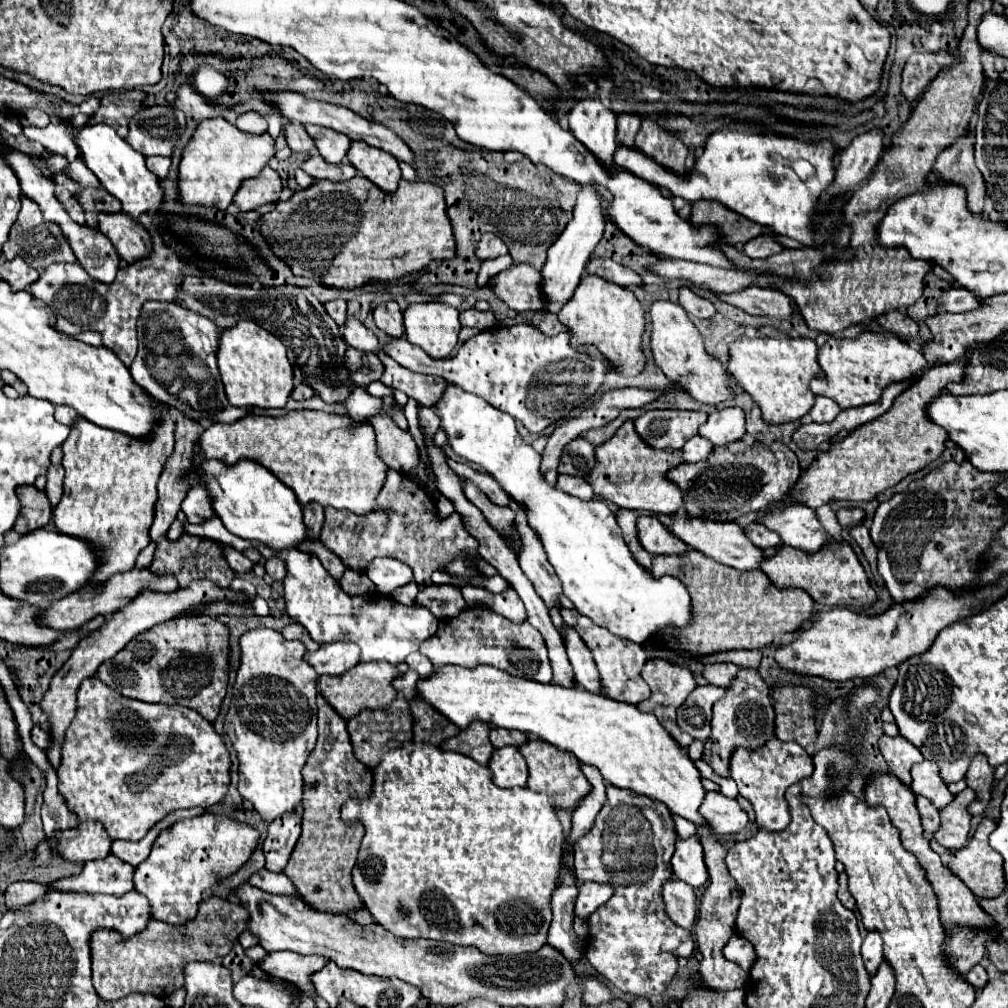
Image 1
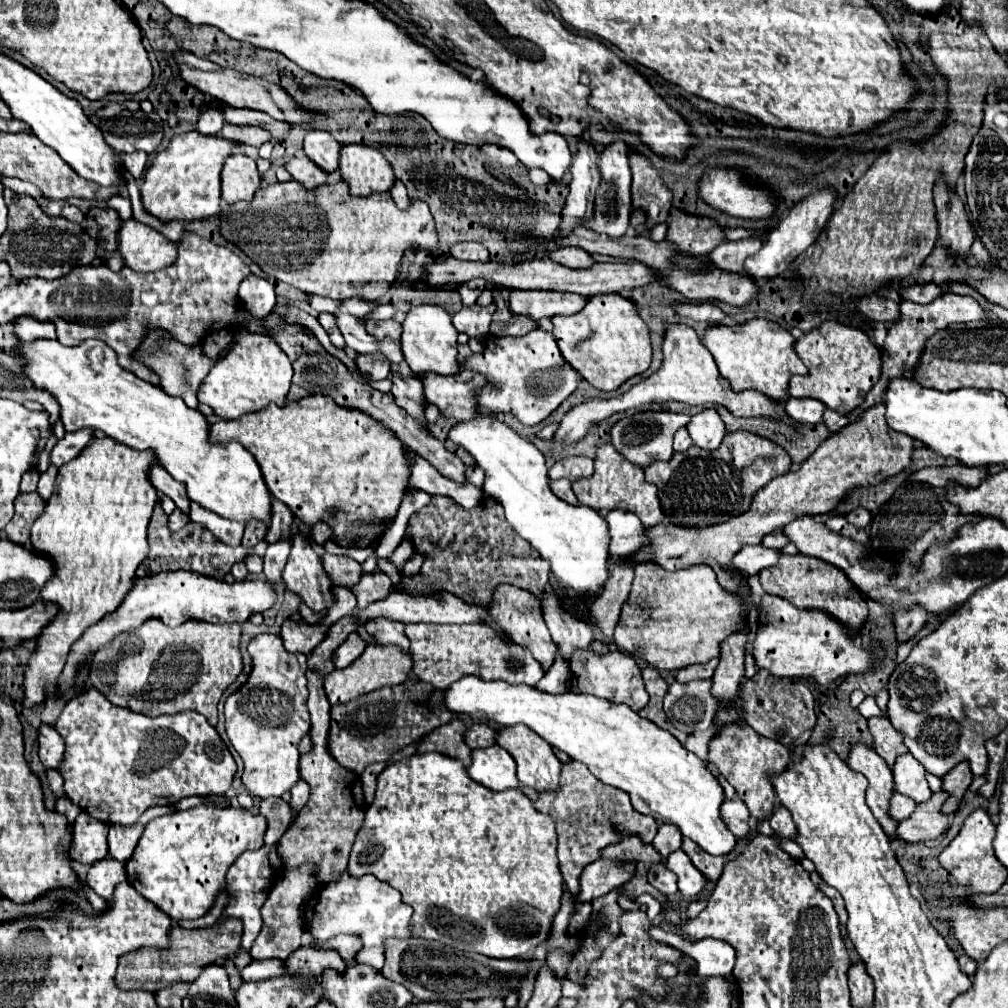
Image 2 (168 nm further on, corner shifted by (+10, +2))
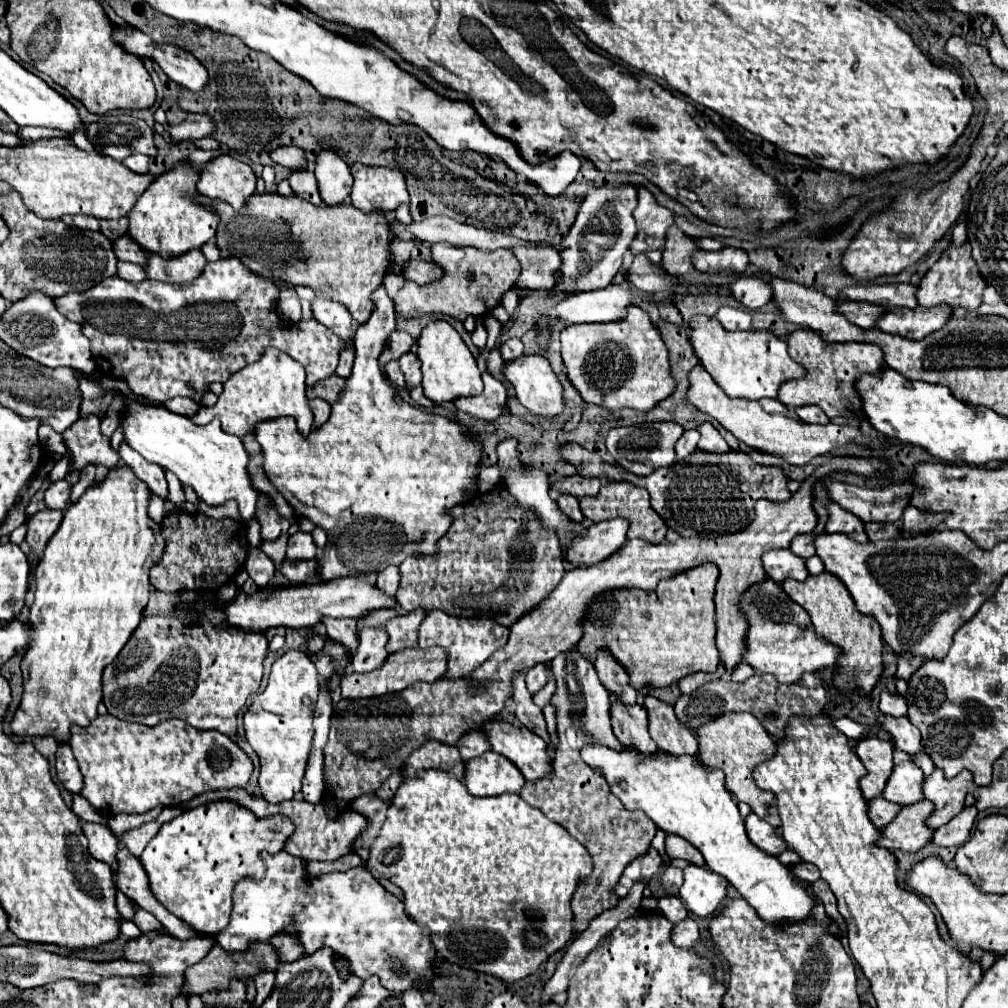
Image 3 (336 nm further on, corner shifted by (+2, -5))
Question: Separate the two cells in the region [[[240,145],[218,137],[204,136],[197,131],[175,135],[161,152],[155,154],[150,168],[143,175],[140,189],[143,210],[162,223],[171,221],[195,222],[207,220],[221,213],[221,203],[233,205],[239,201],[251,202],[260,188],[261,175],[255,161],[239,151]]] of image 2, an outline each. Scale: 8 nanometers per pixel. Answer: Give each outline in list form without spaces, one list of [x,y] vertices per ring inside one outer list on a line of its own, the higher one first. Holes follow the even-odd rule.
[[[197,131],[175,135],[167,145],[163,146],[161,152],[155,154],[151,167],[146,169],[146,173],[142,177],[143,185],[140,189],[140,195],[143,210],[162,223],[174,220],[189,223],[207,220],[211,216],[220,214],[222,206],[220,174],[222,167],[227,156],[239,148],[240,145],[236,142],[224,140],[218,135],[204,136]]]
[[[239,149],[227,156],[221,172],[221,198],[225,204],[239,201],[251,202],[260,188],[261,175],[255,161]]]

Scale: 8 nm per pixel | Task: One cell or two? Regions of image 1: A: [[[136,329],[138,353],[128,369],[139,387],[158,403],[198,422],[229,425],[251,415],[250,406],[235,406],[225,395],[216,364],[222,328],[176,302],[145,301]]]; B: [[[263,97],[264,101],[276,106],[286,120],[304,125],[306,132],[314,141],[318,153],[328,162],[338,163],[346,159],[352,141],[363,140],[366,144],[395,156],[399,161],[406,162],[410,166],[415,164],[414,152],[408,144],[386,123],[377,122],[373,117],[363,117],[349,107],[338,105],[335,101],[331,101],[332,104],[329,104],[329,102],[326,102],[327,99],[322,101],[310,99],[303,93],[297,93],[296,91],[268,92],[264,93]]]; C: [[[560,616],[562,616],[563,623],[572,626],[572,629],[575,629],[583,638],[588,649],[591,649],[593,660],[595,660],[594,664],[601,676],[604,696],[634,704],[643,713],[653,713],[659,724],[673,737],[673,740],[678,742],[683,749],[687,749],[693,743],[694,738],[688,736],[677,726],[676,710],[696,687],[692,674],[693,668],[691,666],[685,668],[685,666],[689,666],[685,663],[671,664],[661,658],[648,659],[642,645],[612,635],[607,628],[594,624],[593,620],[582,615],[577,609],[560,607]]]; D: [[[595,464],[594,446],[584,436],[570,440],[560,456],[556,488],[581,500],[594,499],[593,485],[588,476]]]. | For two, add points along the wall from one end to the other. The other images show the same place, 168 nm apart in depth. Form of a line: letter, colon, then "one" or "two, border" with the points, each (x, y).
A: one
B: two, border (303, 124), (313, 123), (327, 127), (343, 133), (352, 140)
C: two, border (648, 659), (643, 664), (639, 675), (647, 684), (649, 695), (636, 705)
D: two, border (558, 474), (567, 473), (587, 477)

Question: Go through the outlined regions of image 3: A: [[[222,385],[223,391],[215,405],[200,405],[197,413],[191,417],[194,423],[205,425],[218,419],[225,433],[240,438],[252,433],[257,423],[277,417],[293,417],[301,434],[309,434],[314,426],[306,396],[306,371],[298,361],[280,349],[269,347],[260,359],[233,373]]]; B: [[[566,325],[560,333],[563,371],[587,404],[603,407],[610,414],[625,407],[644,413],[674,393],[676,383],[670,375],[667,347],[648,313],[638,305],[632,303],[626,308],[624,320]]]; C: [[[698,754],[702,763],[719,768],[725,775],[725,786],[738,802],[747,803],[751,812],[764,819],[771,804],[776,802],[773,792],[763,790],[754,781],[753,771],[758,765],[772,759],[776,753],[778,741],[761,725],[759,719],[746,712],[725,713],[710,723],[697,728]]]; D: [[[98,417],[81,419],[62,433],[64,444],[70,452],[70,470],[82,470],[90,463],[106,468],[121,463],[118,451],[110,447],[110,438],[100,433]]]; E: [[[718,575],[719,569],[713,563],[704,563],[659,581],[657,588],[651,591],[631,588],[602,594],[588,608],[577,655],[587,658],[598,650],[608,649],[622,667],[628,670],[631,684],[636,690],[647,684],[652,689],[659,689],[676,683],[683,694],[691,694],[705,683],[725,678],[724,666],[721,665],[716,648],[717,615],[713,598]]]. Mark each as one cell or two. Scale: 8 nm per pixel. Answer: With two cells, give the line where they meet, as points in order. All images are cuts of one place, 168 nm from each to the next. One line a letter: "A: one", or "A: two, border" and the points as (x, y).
A: one
B: one
C: one
D: one
E: two, border (720, 664), (714, 671), (697, 671), (686, 674), (678, 683)

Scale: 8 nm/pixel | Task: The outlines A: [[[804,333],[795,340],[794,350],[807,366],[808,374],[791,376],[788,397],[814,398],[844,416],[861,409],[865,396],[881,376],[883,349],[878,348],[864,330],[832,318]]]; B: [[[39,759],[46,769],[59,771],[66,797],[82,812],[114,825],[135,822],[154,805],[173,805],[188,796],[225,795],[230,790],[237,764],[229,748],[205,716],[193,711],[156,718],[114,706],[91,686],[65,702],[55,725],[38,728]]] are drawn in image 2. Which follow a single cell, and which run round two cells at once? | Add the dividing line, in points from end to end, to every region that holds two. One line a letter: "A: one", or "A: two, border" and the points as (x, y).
A: one
B: two, border (54, 726), (54, 729), (64, 743), (63, 757), (57, 768), (58, 770)

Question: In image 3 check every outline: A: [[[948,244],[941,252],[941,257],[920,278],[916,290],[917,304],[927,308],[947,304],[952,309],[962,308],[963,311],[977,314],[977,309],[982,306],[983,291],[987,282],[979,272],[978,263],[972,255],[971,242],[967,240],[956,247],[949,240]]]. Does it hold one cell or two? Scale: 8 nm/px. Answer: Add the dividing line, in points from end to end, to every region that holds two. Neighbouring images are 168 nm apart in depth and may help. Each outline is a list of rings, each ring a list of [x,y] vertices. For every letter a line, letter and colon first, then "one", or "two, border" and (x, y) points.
A: one

